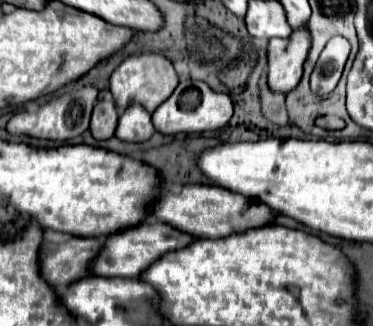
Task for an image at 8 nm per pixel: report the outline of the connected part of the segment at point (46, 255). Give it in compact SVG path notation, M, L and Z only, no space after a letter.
M71 238L63 244L45 242L41 248L41 276L55 288L65 288L69 282L77 282L77 278L93 276L89 274L89 262L97 256L97 250L101 250L103 238Z

